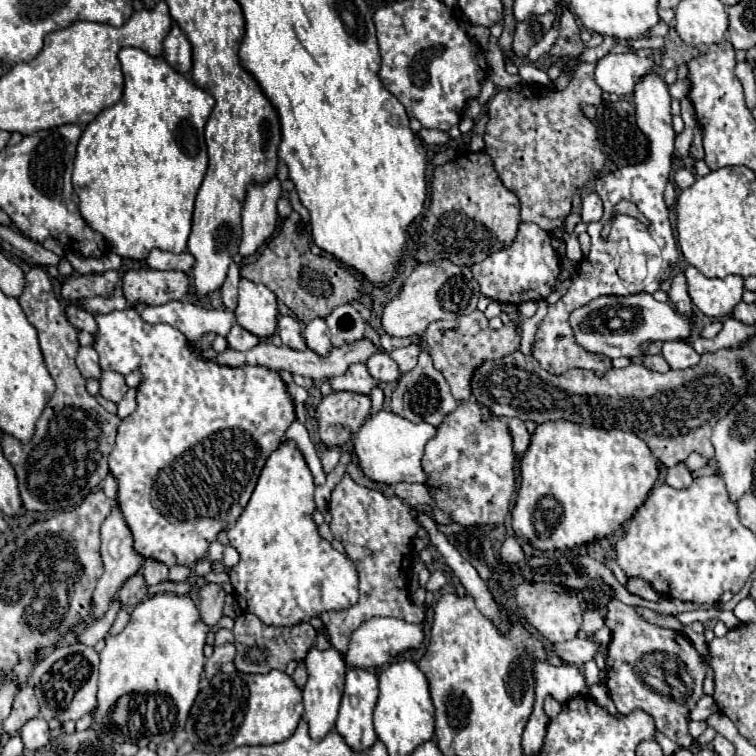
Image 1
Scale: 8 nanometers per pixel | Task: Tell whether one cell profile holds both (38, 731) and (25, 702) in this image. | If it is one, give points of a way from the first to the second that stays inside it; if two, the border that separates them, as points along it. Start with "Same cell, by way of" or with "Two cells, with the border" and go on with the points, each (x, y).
Two cells, with the border (20, 733), (21, 728), (29, 720), (31, 720), (31, 718), (36, 718), (38, 715), (40, 715)

